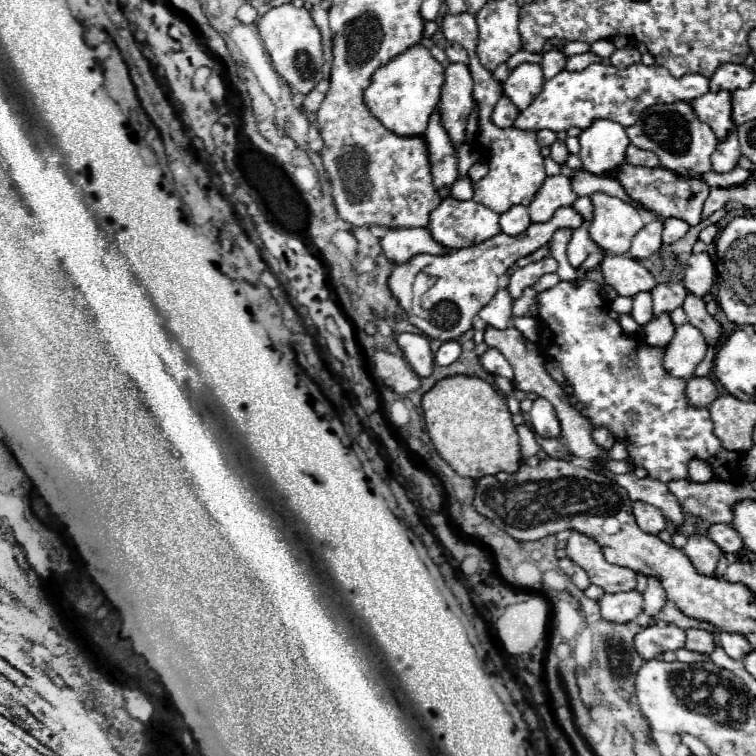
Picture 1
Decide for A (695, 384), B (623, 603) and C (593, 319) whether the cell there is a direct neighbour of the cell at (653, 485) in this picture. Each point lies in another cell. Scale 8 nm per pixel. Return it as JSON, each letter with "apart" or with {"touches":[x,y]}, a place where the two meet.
{"A":"apart","B":"apart","C":{"touches":[656,479]}}

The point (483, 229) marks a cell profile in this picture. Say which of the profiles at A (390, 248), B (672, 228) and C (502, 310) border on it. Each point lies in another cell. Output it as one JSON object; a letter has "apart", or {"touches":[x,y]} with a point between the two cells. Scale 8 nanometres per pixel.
{"A":{"touches":[434,239]},"B":"apart","C":"apart"}

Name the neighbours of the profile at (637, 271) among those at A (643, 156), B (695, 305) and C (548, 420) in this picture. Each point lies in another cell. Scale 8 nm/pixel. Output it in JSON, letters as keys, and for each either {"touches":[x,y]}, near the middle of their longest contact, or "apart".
{"A":"apart","B":"apart","C":"apart"}

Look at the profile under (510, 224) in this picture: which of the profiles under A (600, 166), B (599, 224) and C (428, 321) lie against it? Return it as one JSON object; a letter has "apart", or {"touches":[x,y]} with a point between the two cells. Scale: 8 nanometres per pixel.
{"A":"apart","B":"apart","C":{"touches":[516,233]}}

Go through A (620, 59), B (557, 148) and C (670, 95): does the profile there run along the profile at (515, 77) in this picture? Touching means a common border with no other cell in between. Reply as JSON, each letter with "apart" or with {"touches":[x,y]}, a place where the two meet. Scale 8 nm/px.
{"A":"apart","B":"apart","C":{"touches":[534,97]}}

